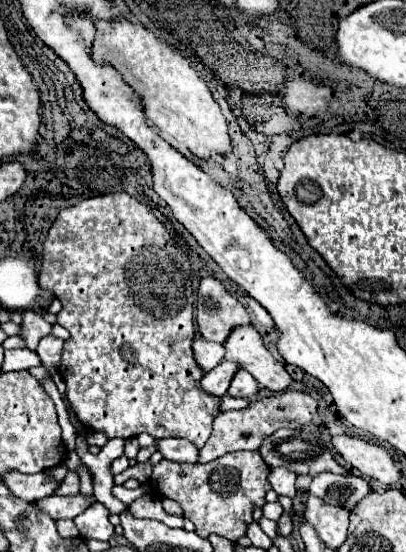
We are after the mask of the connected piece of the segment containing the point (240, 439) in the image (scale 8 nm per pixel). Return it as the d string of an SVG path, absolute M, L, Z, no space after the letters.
M282 391L274 393L264 399L254 399L250 401L250 409L240 409L240 411L226 411L220 413L214 419L214 431L206 445L200 449L198 463L208 463L220 455L232 453L232 451L242 451L242 449L252 449L256 451L262 443L262 437L272 435L280 427L290 427L290 429L302 429L312 423L312 417L316 415L316 401L298 391Z

